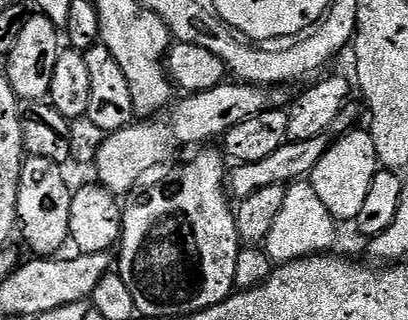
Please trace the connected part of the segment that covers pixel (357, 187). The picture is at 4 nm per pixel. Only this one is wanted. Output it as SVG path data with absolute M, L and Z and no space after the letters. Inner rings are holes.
M354 127L340 134L338 141L330 144L329 150L315 163L313 172L307 180L312 185L315 195L323 202L323 207L331 211L331 215L341 223L356 222L359 211L363 211L363 203L367 193L371 191L371 181L375 179L379 162L375 151L375 139L364 128Z

